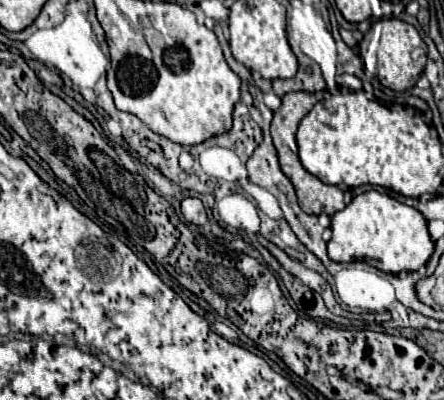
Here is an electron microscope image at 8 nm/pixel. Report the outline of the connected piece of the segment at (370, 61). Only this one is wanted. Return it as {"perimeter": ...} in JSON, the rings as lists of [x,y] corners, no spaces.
{"perimeter":[[[381,18],[375,21],[359,44],[365,70],[374,75],[386,88],[408,90],[412,88],[427,62],[427,49],[418,30],[398,18]]]}

